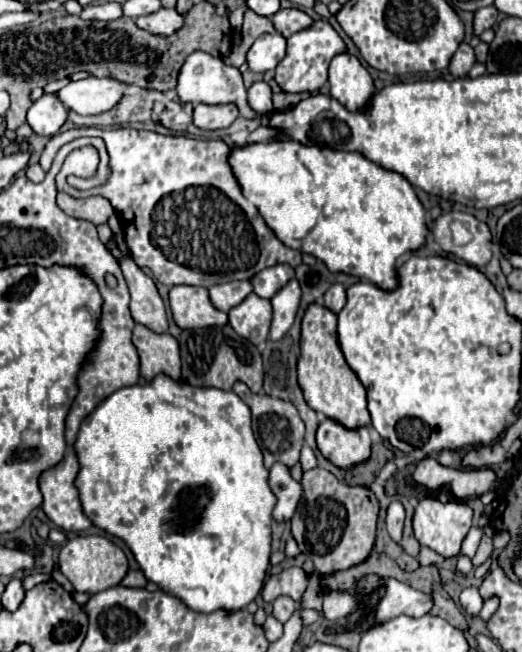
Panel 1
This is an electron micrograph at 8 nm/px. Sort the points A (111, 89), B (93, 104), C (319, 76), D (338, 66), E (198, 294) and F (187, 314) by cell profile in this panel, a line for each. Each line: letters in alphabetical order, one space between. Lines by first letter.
A B
C
D
E F

